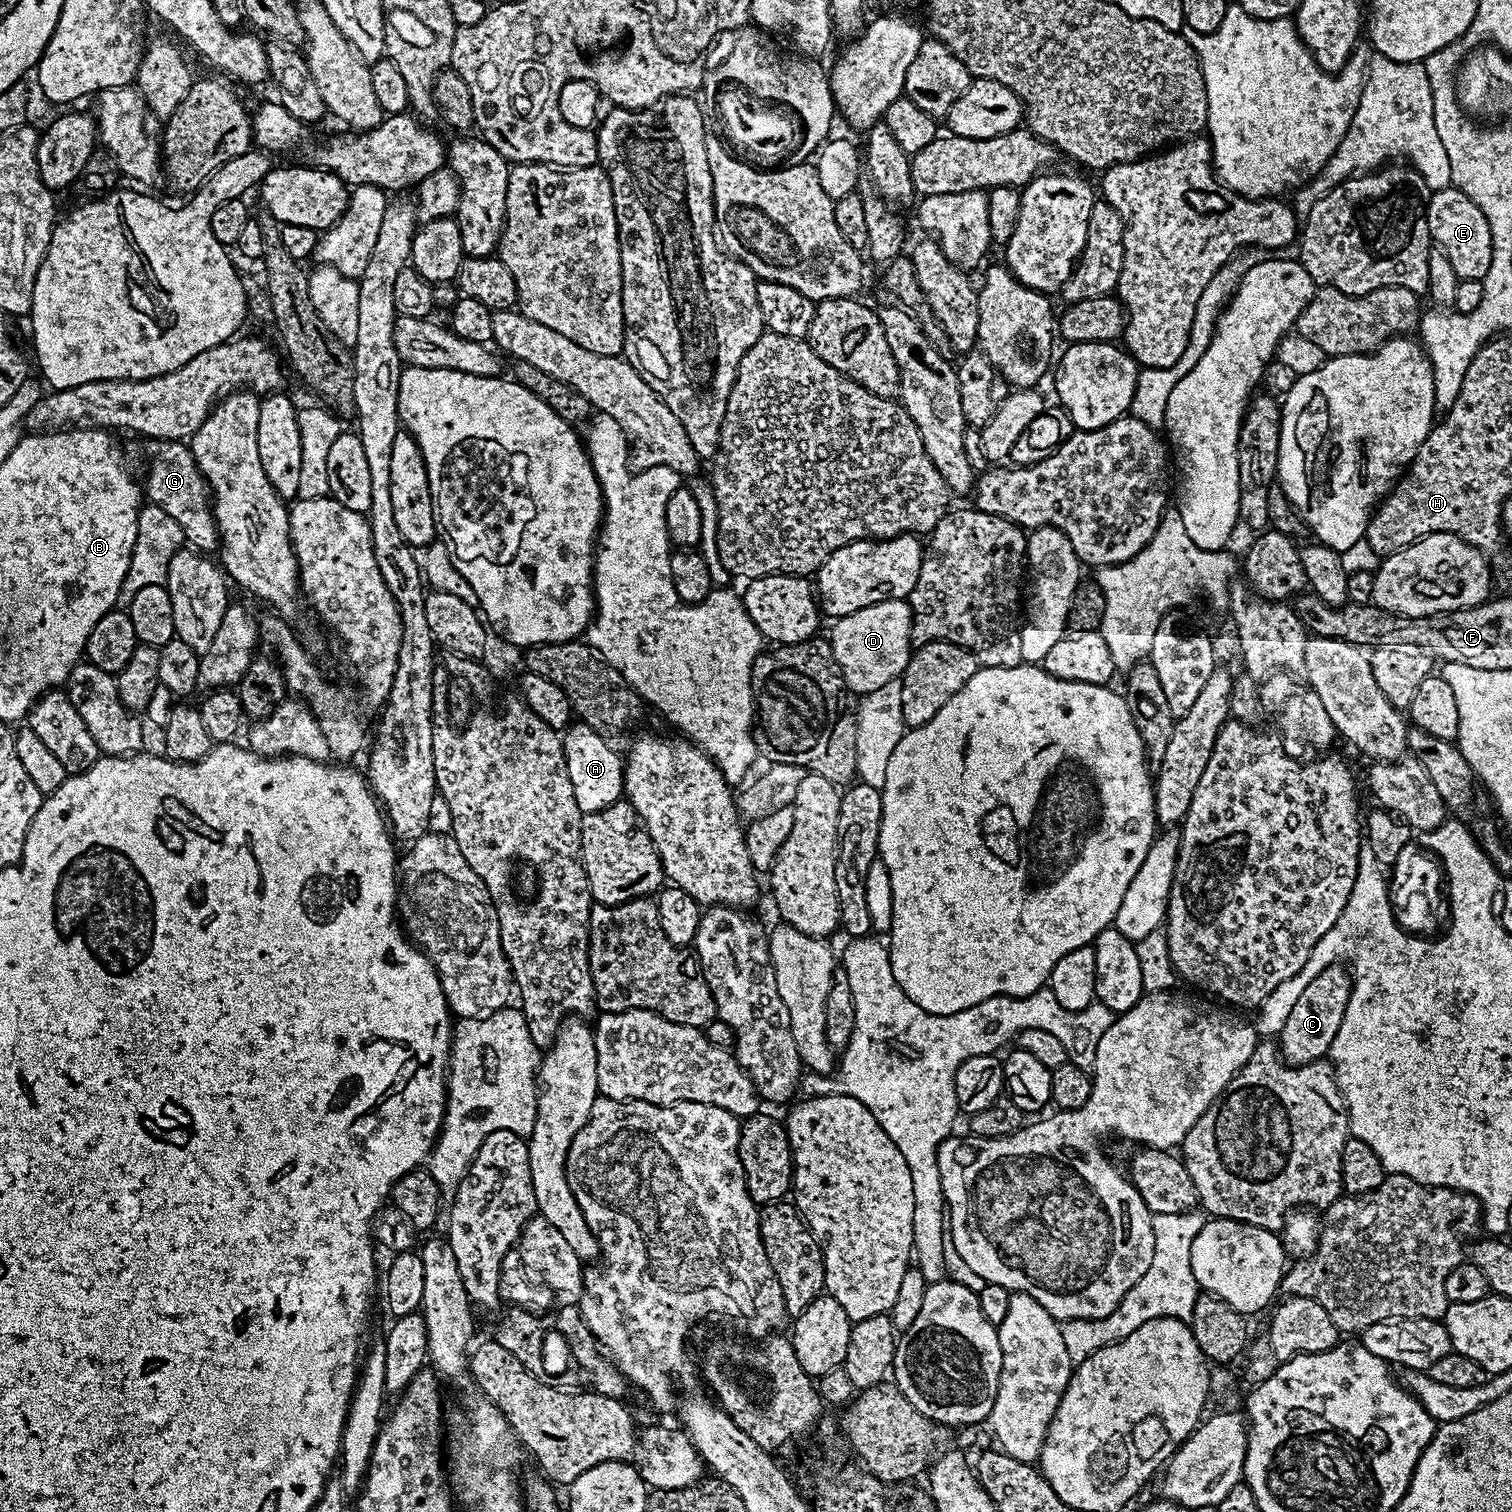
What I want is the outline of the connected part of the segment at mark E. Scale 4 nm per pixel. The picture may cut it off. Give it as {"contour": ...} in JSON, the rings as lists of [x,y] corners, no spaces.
{"contour":[[[1454,187],[1431,193],[1427,197],[1426,207],[1428,209],[1428,233],[1432,235],[1433,245],[1444,251],[1446,258],[1450,260],[1450,266],[1454,266],[1457,281],[1483,281],[1486,270],[1490,270],[1492,243],[1490,242],[1490,226],[1482,214],[1482,210],[1478,210],[1478,206],[1473,200],[1466,198],[1466,194],[1462,194]]]}

